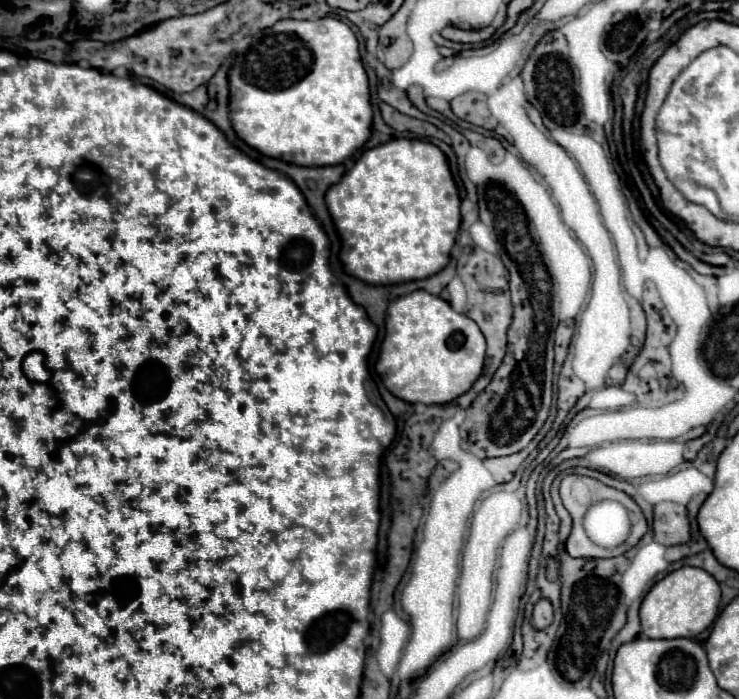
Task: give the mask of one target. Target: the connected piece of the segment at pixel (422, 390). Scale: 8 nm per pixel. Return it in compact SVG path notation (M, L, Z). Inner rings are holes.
M414 291L410 295L394 299L386 309L386 335L380 345L380 353L392 353L392 355L380 355L374 369L380 375L384 387L398 399L408 403L450 403L462 393L466 393L472 383L480 377L484 367L484 335L478 329L478 325L468 319L466 315L456 313L448 301L434 297L426 291Z

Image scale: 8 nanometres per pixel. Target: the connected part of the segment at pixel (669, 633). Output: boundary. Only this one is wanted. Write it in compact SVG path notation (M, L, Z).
M682 567L660 579L644 597L640 605L642 635L650 639L678 639L696 637L706 631L718 615L720 587L716 579L698 567Z

